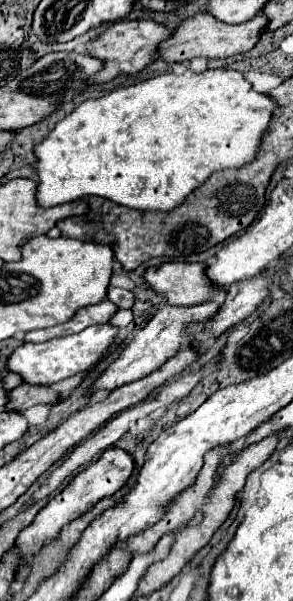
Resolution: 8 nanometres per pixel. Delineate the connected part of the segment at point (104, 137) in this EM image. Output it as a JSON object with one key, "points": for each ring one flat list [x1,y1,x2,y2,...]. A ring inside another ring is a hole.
{"points":[[187,70,181,76,167,72,167,74,159,74,155,78,125,86,125,88,111,90,109,94,105,94,101,98,85,100,71,114,67,114,63,120,59,120,55,124,55,128,33,148,33,154,37,158,35,170,37,170,37,178,39,178,37,180,37,194,35,194,37,204,41,208,51,208,51,206,73,202,73,200,87,198,87,196,101,196,105,200,111,200,119,206,127,206,133,210,173,210,175,206,179,206,187,198,187,194,191,194,191,190,195,190,195,186,201,186,205,182,205,178,209,178,215,170,237,168,237,166,251,162,251,158,255,158,255,154,259,150,259,138,261,138,263,130,267,128,267,122,273,114,273,108,275,108,275,102,265,94,253,92,251,84,237,70,207,70,201,74]]}

